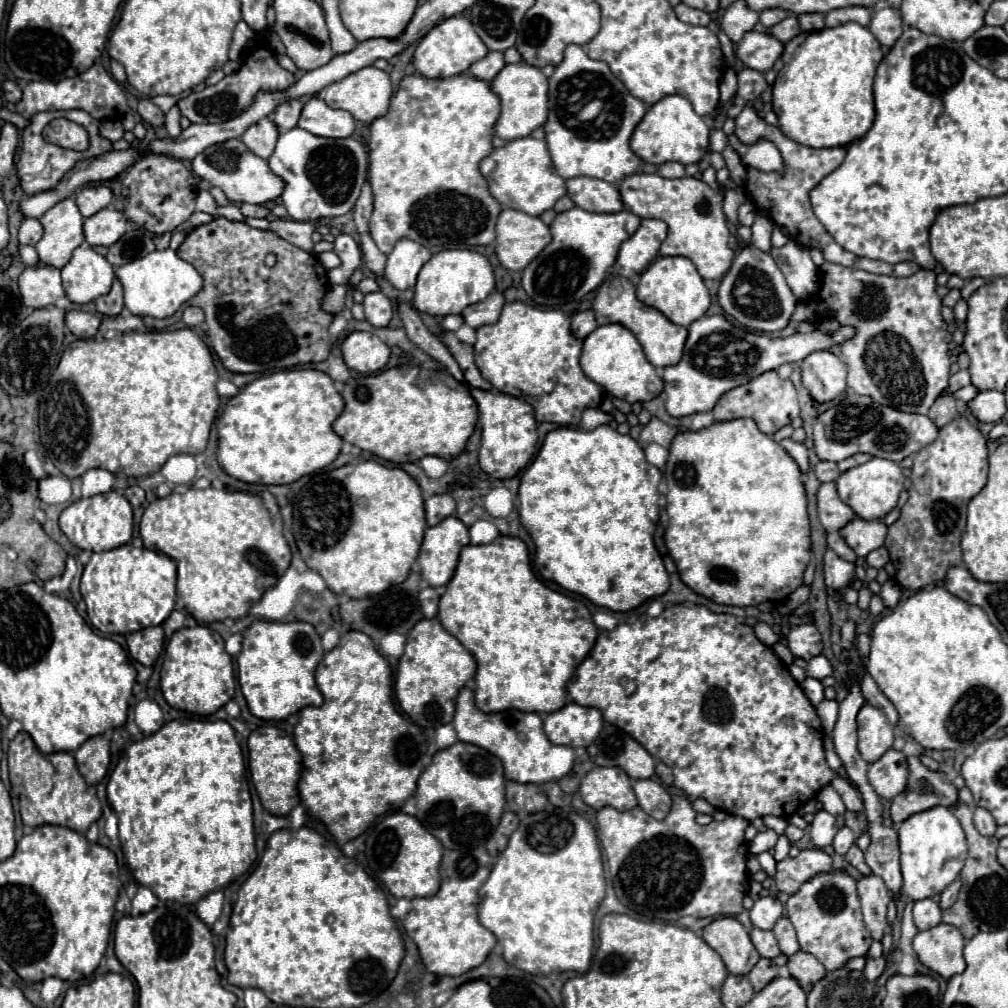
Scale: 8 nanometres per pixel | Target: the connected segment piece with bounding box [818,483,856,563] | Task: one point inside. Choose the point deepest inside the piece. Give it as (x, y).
(834, 514)

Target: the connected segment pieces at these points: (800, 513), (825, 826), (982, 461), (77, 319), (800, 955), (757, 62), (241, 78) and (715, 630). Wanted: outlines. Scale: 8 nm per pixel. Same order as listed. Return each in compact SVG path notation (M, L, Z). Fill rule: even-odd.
M732 419L732 421L722 421L722 423L712 423L710 427L702 431L684 431L676 435L676 441L672 441L670 447L670 459L666 467L662 469L664 473L664 483L668 487L666 493L666 513L670 515L670 523L664 535L666 547L676 561L678 573L682 581L696 591L698 595L720 603L720 605L736 605L736 607L748 607L748 605L760 605L764 601L784 601L792 591L796 591L803 584L803 575L806 565L810 563L812 551L810 551L810 521L808 521L808 511L806 511L806 491L804 491L804 481L802 473L796 465L796 461L776 443L772 437L764 435L752 419Z
M818 811L814 821L810 823L810 837L812 843L820 849L828 849L832 845L832 839L836 835L838 827L836 827L836 817L830 815L828 811Z
M966 417L944 425L936 441L914 455L912 487L900 519L888 527L884 547L896 567L894 581L910 591L946 579L950 567L962 563L960 535L966 527L966 505L982 491L988 477L988 447Z
M70 311L66 315L66 327L78 337L78 339L90 339L96 335L100 327L100 317L86 311Z
M798 951L794 953L790 959L788 959L788 971L792 977L796 977L802 985L802 989L808 993L824 975L826 975L826 969L824 965L810 953L806 951Z
M748 31L736 45L736 57L742 61L742 65L762 73L774 67L782 51L784 43L780 43L768 31Z
M256 47L248 53L248 59L236 73L226 75L222 81L202 91L192 91L188 97L178 99L176 105L180 113L190 119L190 123L222 123L240 115L244 109L248 109L248 105L252 103L258 91L286 89L288 85L292 85L292 81L294 81L294 75L276 63L274 53L268 47Z
M668 605L658 617L642 615L634 623L622 623L612 631L600 631L594 649L580 663L580 667L576 669L576 675L568 681L568 693L578 705L588 705L588 707L600 709L608 723L624 729L626 733L632 733L632 737L636 737L636 741L640 741L640 745L644 745L644 749L648 749L648 753L652 753L652 757L666 763L674 773L674 787L684 791L690 801L706 799L716 809L730 813L730 815L744 817L748 821L754 821L754 819L766 817L766 815L790 819L794 813L798 813L798 809L806 801L816 799L818 791L822 787L830 785L830 781L836 777L836 771L832 771L826 765L822 723L816 715L814 705L808 701L808 697L804 695L800 685L790 675L788 665L784 661L780 661L778 655L754 635L754 629L750 625L740 623L734 615L726 615L726 613L716 615L716 613L708 611L704 605L692 605L692 607Z

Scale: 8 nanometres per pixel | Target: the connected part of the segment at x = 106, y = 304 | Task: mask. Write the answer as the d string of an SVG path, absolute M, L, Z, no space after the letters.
M116 279L114 285L112 285L112 289L106 295L98 297L94 303L96 303L96 311L98 313L104 313L104 315L120 315L120 311L124 309L124 291L122 291L120 281Z

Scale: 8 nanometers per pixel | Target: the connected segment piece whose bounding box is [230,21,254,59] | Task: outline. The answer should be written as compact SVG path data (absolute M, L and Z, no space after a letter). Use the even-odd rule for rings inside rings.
M238 21L236 29L234 29L234 39L232 39L232 45L230 45L230 59L238 59L242 49L246 47L248 39L252 39L252 29L248 29L248 25L244 21Z

